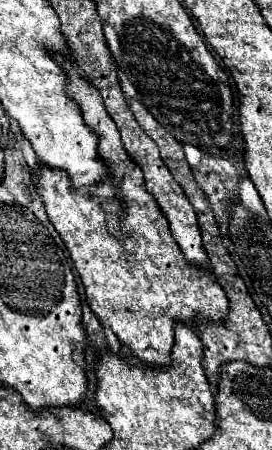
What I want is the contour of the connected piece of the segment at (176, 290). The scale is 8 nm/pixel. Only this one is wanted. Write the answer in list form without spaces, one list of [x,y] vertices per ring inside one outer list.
[[[58,57],[58,61],[68,71],[70,97],[78,101],[86,125],[100,137],[98,153],[108,161],[114,179],[102,185],[72,189],[64,171],[42,167],[34,183],[38,185],[52,225],[70,251],[74,267],[86,287],[86,301],[100,323],[110,327],[120,343],[144,363],[168,367],[176,323],[184,321],[194,325],[196,321],[196,317],[182,319],[180,311],[196,311],[196,315],[206,321],[224,321],[228,297],[208,271],[190,265],[182,257],[168,221],[160,213],[152,193],[144,187],[142,171],[122,147],[118,127],[106,113],[98,89],[86,83],[70,61],[62,61],[62,57]]]

